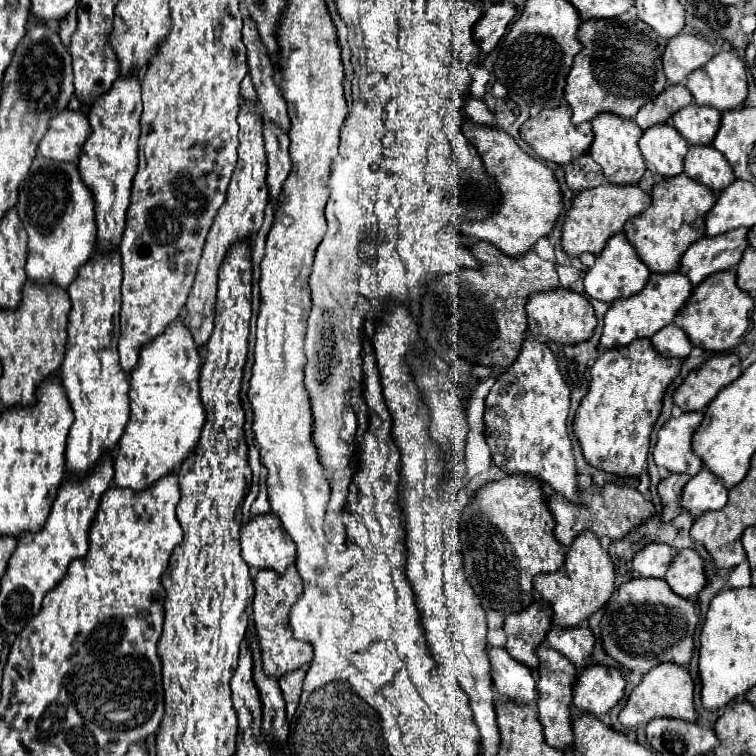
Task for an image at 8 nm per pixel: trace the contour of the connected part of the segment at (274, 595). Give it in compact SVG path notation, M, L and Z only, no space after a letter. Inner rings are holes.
M294 564L286 568L284 574L278 574L276 570L260 570L254 576L254 628L258 634L258 644L262 652L264 672L268 676L282 676L286 672L292 672L312 660L312 648L306 642L300 642L294 638L292 630L288 630L288 612L296 598L302 594L302 580Z

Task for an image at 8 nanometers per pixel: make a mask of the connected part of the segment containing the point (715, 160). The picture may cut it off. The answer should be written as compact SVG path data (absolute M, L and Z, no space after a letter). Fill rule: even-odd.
M690 146L684 160L684 174L714 192L722 192L734 182L734 172L728 160L712 146Z

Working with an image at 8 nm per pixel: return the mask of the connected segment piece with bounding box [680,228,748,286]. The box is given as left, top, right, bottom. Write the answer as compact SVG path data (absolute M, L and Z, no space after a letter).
M734 228L714 238L700 238L684 252L680 260L680 272L698 286L706 276L736 266L742 258L748 228Z

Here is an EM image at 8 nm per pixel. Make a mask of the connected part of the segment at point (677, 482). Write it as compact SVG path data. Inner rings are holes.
M670 474L668 478L660 480L658 494L662 498L662 522L674 520L682 508L680 508L680 492L690 480L688 474Z

